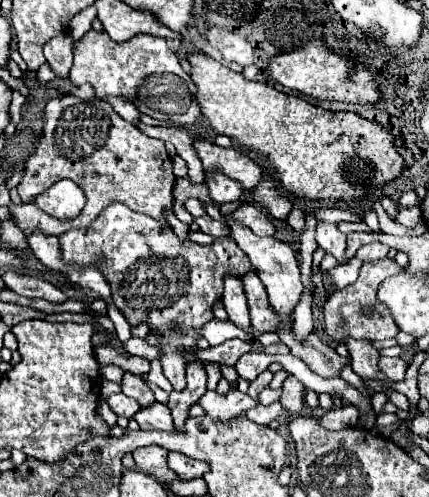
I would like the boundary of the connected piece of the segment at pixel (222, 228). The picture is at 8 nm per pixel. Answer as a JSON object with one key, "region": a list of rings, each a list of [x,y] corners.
{"region":[[[208,214],[202,216],[202,218],[194,218],[194,222],[200,226],[202,232],[212,234],[214,238],[220,238],[220,236],[226,236],[226,234],[228,234],[226,224],[224,224],[224,222],[218,222],[218,220],[212,220]]]}

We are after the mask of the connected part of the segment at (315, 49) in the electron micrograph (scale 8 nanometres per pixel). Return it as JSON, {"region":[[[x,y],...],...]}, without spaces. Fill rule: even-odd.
{"region":[[[310,40],[304,48],[280,54],[270,60],[270,76],[286,88],[310,94],[318,100],[346,100],[354,104],[374,104],[378,100],[378,84],[362,64],[354,64],[344,56],[330,52],[322,40]]]}

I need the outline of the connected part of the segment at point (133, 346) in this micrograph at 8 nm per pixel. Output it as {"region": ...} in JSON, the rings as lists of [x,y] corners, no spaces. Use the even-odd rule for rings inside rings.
{"region":[[[131,337],[128,341],[123,342],[124,349],[131,355],[140,356],[152,361],[160,359],[160,348],[146,343],[138,337]]]}

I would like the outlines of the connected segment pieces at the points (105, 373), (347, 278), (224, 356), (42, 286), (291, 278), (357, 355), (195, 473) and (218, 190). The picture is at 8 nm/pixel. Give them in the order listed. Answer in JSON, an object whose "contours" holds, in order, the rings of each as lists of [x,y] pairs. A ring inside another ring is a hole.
{"contours":[[[[108,365],[102,368],[100,373],[102,378],[121,384],[124,371],[115,365]]],[[[352,258],[346,266],[336,266],[336,268],[328,270],[328,278],[332,280],[332,286],[336,290],[340,290],[340,288],[346,288],[348,284],[352,284],[358,276],[360,266],[362,266],[362,262],[358,258]]],[[[232,338],[220,346],[214,346],[206,349],[196,348],[196,356],[202,362],[218,362],[218,364],[228,364],[234,366],[234,362],[244,354],[250,352],[250,344],[246,340]]],[[[10,270],[10,272],[4,272],[2,274],[2,280],[6,284],[6,288],[14,290],[16,294],[20,296],[30,296],[30,298],[46,298],[50,302],[64,302],[66,300],[66,294],[50,284],[48,280],[40,278],[40,276],[34,276],[34,274],[28,274],[28,272],[16,272],[16,270]]],[[[228,214],[226,216],[226,222],[232,230],[232,238],[234,242],[240,246],[240,250],[250,258],[252,266],[256,268],[262,284],[266,286],[266,292],[268,292],[268,300],[270,300],[270,306],[274,308],[274,312],[278,314],[280,318],[280,328],[290,328],[292,326],[292,312],[302,296],[302,276],[300,276],[300,268],[298,268],[298,262],[296,262],[296,256],[292,252],[292,248],[276,238],[260,238],[256,236],[250,228],[238,224],[236,220],[232,220],[232,216]]],[[[346,338],[344,342],[346,342],[350,358],[352,358],[352,370],[358,376],[370,378],[370,380],[382,380],[382,382],[390,384],[390,380],[386,380],[378,368],[378,350],[372,348],[370,342],[354,340],[354,338]]],[[[178,452],[168,454],[168,466],[180,476],[180,480],[200,478],[210,470],[210,466],[204,464],[204,460],[194,460],[194,458],[190,458],[186,454],[178,454]]],[[[216,172],[216,174],[208,174],[206,182],[210,186],[210,198],[218,198],[222,202],[232,202],[232,200],[240,200],[240,196],[244,194],[242,184],[238,184],[238,180],[230,180],[228,176]]]]}

